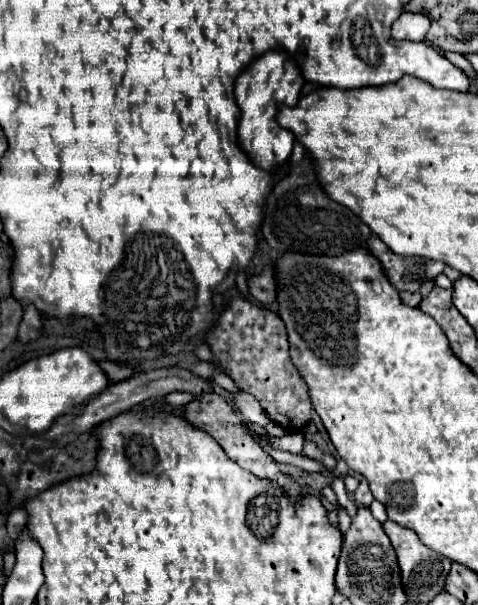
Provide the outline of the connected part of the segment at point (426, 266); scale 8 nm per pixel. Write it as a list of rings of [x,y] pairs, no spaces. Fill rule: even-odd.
[[[371,234],[369,240],[369,250],[373,256],[379,258],[379,262],[383,264],[385,274],[389,276],[389,282],[397,288],[397,290],[407,290],[407,292],[419,292],[421,284],[425,280],[433,280],[435,276],[439,276],[445,268],[443,262],[435,262],[435,260],[423,260],[423,258],[403,258],[393,254],[385,242],[377,236]]]

